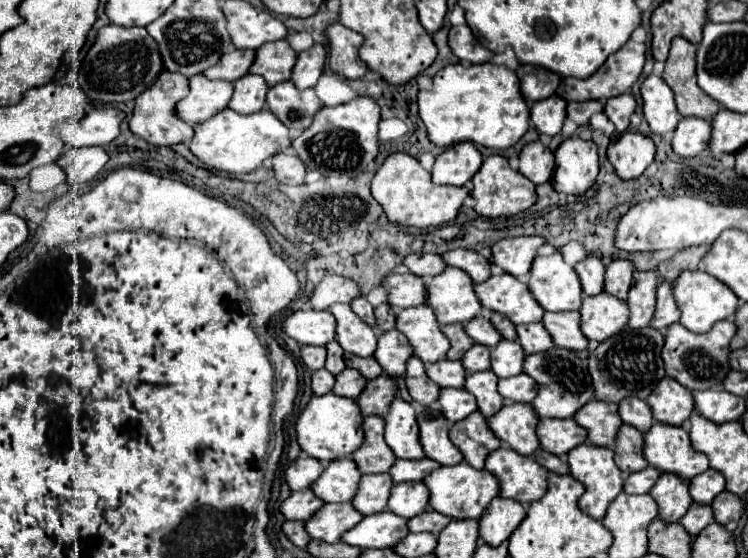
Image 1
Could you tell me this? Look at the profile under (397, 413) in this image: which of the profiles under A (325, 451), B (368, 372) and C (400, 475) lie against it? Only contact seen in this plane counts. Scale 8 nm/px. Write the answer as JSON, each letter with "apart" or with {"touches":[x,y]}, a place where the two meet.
{"A":"apart","B":"apart","C":{"touches":[410,458]}}

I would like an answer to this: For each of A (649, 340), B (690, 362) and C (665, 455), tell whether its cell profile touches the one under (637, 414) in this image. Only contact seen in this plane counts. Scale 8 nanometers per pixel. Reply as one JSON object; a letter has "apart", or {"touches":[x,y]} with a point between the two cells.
{"A":{"touches":[632,395]},"B":"apart","C":{"touches":[650,427]}}

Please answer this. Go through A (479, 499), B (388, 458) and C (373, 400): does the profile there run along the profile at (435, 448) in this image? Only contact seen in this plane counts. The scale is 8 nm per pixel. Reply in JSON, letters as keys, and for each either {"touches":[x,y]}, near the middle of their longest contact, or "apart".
{"A":{"touches":[451,465]},"B":"apart","C":"apart"}

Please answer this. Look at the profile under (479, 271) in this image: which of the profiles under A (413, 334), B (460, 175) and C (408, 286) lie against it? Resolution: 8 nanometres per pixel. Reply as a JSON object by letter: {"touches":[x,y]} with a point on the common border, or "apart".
{"A":"apart","B":"apart","C":"apart"}

